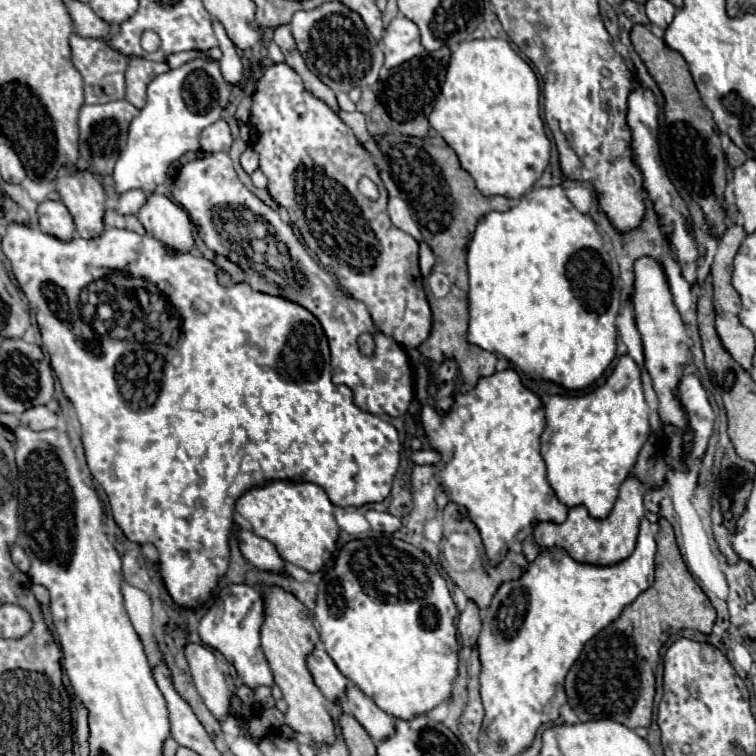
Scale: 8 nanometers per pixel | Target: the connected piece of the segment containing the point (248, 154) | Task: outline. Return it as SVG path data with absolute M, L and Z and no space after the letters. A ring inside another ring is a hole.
M252 145L246 147L246 151L244 151L242 157L240 157L240 163L242 163L242 167L244 167L244 171L246 171L248 175L252 175L252 171L258 169L258 153L254 151Z

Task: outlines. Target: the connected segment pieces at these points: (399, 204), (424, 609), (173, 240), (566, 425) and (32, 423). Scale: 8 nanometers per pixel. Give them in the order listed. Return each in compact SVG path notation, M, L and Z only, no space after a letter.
M392 197L390 203L388 203L388 213L390 213L390 221L392 221L398 229L410 233L410 235L412 235L414 239L418 239L418 241L422 239L420 229L418 229L418 225L414 223L414 219L410 217L410 209L408 209L408 203L406 203L404 199Z
M368 537L346 543L338 551L332 569L324 573L318 585L314 609L320 641L340 673L396 719L426 715L442 701L450 699L452 683L458 675L456 657L460 649L454 625L456 615L458 609L436 563L422 549L396 537Z
M150 193L148 203L138 211L138 219L148 235L178 253L190 253L196 247L188 213L166 195Z
M622 355L618 359L618 365L610 373L604 385L596 387L590 393L584 395L554 395L546 403L546 429L542 433L542 457L548 467L548 483L556 491L558 499L566 507L574 505L586 505L590 515L596 519L608 517L616 495L618 487L622 481L630 475L636 457L646 443L650 435L650 425L648 425L650 409L644 399L642 391L642 379L640 379L640 367L634 363L630 355Z
M44 405L32 407L32 409L28 409L28 411L24 411L20 415L20 423L26 425L26 427L30 427L30 429L34 429L34 431L52 429L52 427L56 427L56 421L58 421L56 413L48 411Z

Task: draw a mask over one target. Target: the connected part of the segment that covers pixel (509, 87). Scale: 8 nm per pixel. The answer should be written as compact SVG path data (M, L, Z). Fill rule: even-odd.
M474 39L464 41L450 53L446 79L436 99L428 123L438 135L456 151L460 167L472 175L482 195L502 195L520 199L530 191L536 179L544 173L550 161L550 139L544 133L544 121L540 119L540 87L532 67L512 51L504 39Z

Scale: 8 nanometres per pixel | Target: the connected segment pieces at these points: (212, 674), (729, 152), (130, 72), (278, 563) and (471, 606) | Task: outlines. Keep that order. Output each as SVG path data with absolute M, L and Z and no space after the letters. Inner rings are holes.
M188 643L186 659L190 665L194 685L200 693L204 705L210 709L210 713L218 721L226 721L232 715L232 707L230 707L232 691L226 685L224 673L216 665L214 653L204 645Z
M730 143L726 149L726 159L730 167L740 167L740 163L746 161L746 153L740 147L736 147L734 143Z
M132 57L126 69L126 99L136 107L142 109L146 103L146 87L148 83L168 71L170 67L166 63L154 63L142 57Z
M240 531L240 551L242 555L260 571L268 571L268 573L284 573L284 561L278 555L276 547L258 537L252 531Z
M468 601L466 609L460 613L460 619L458 619L458 631L460 631L460 637L462 637L462 643L468 645L468 647L474 647L476 641L478 641L478 635L480 635L480 613L478 613L478 605L474 601Z

